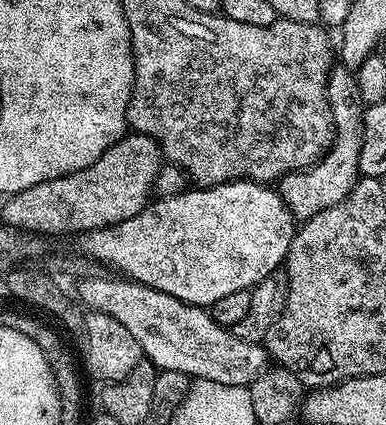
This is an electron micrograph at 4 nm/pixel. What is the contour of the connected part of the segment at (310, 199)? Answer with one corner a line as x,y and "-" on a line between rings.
331,66
326,92
328,93
328,105
332,109
334,142
330,144
325,155
311,167
303,167
299,171
290,171
276,183
278,196
287,203
295,220
298,221
316,217
316,213
321,213
323,209
328,209
332,205
344,201
344,197
348,197
348,193
360,178
358,157
362,144
364,104
360,97
357,74
349,67

